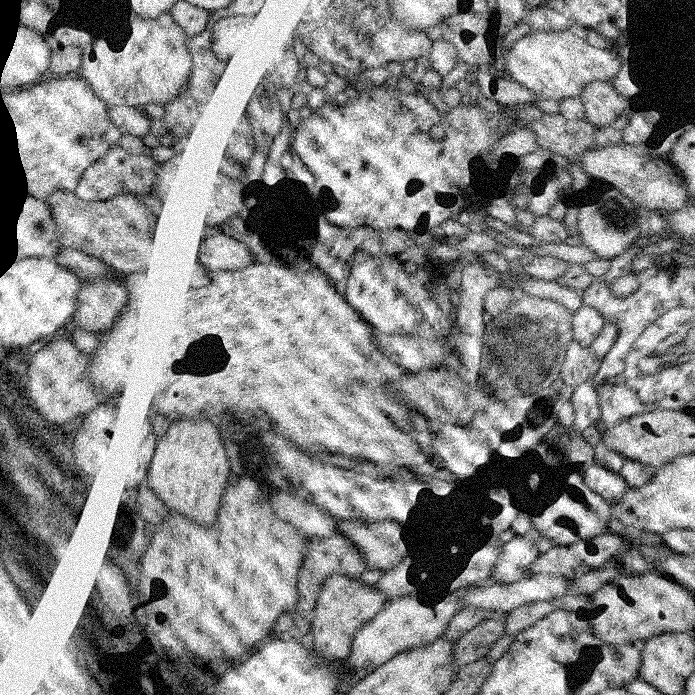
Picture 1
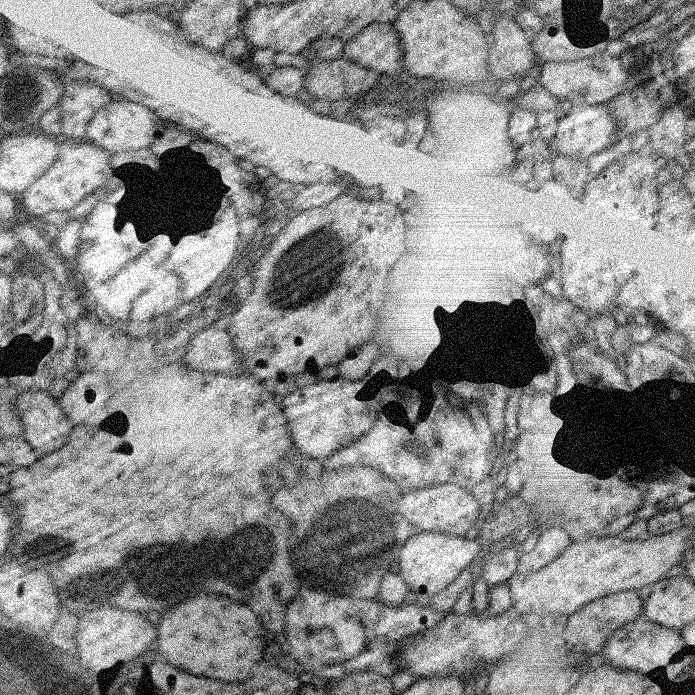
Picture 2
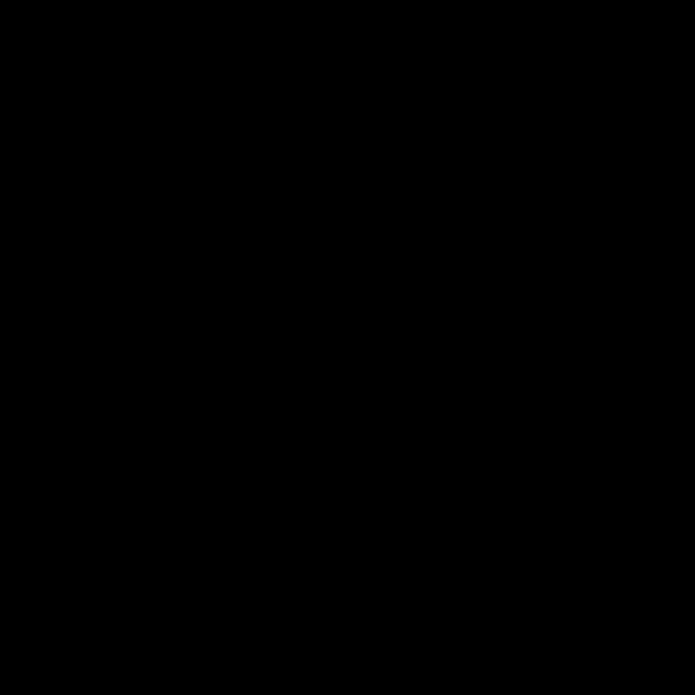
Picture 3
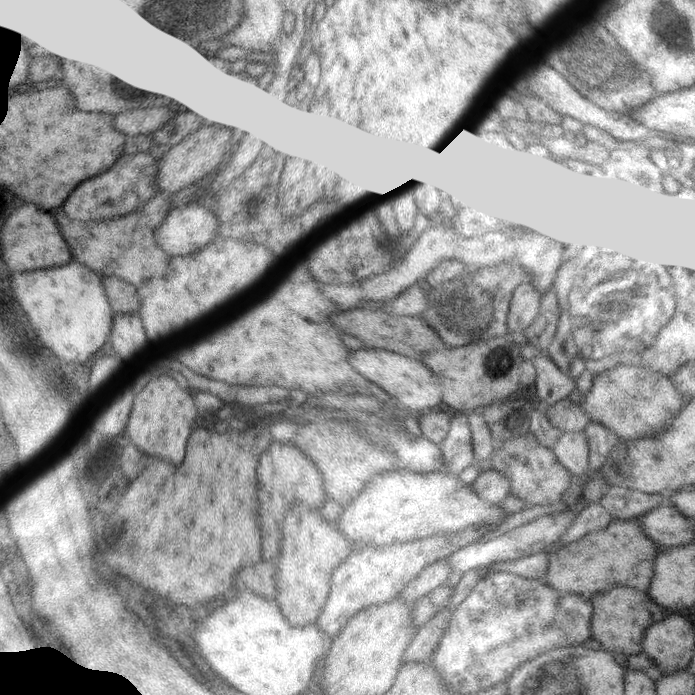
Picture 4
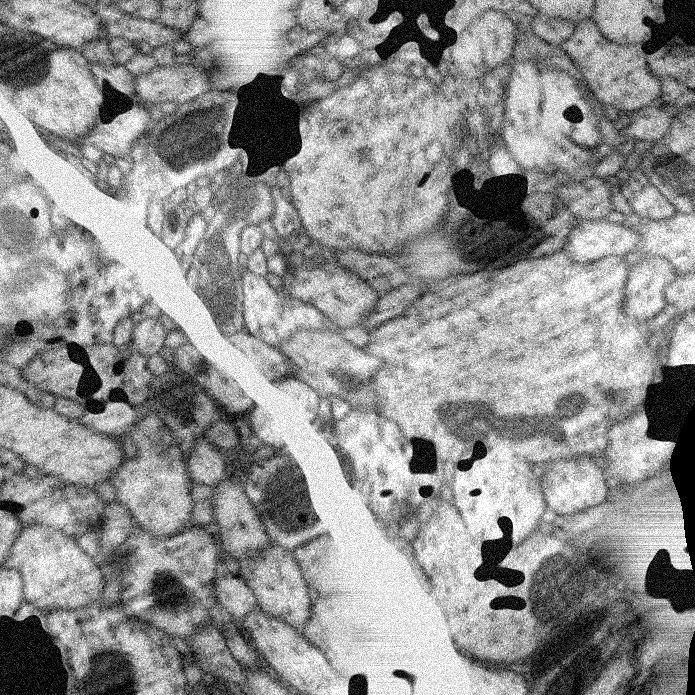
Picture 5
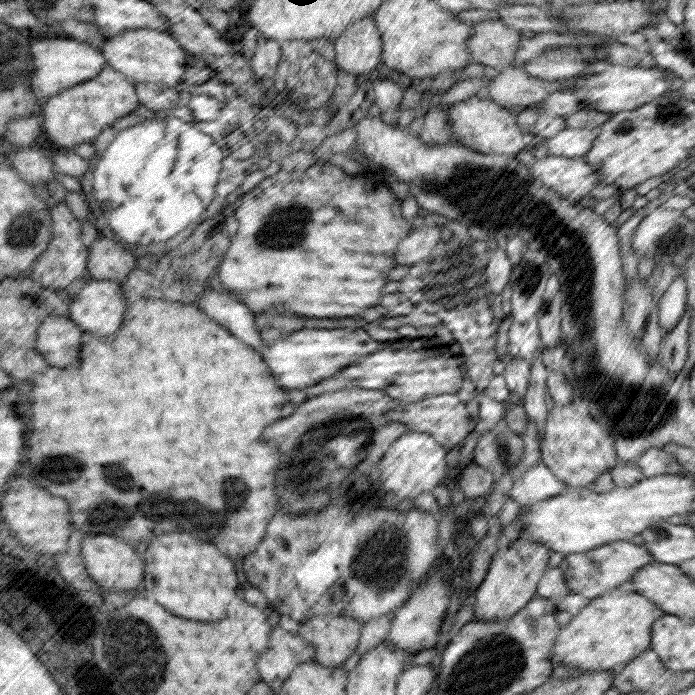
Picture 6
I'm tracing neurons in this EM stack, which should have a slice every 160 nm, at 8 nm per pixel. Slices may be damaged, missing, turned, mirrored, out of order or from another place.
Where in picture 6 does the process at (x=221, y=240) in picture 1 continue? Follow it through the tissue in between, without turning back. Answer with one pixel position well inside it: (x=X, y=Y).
(x=103, y=308)

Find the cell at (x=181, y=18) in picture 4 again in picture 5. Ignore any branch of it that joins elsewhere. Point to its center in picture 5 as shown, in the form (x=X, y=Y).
(x=616, y=76)

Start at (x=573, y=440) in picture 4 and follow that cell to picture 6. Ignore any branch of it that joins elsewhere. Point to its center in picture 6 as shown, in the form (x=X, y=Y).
(x=541, y=481)

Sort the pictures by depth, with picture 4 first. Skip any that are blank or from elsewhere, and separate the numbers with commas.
4, 1, 5, 6, 2

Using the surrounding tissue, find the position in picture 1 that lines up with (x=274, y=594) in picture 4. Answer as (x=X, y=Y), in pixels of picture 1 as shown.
(x=327, y=629)

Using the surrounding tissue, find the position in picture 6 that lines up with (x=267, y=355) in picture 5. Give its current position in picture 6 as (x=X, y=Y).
(x=440, y=409)

